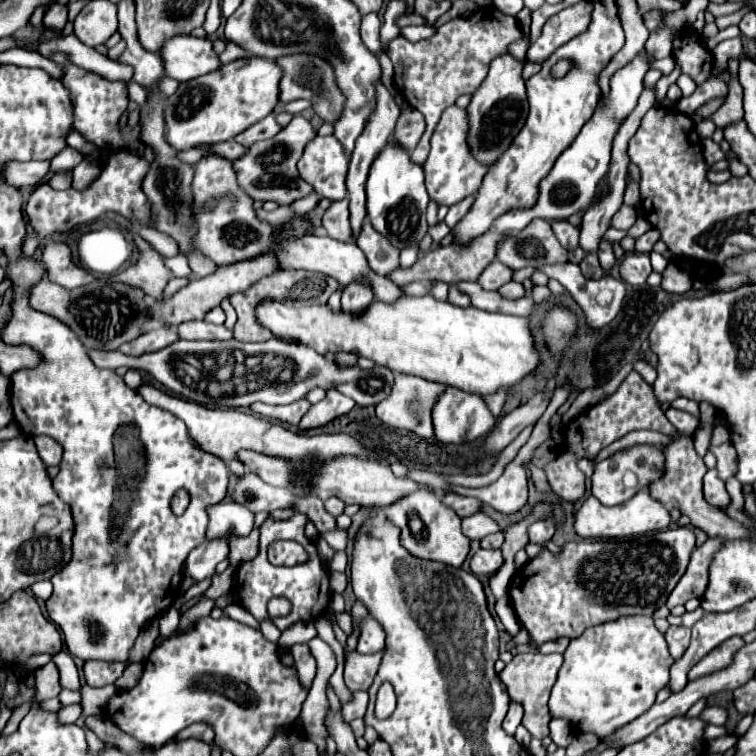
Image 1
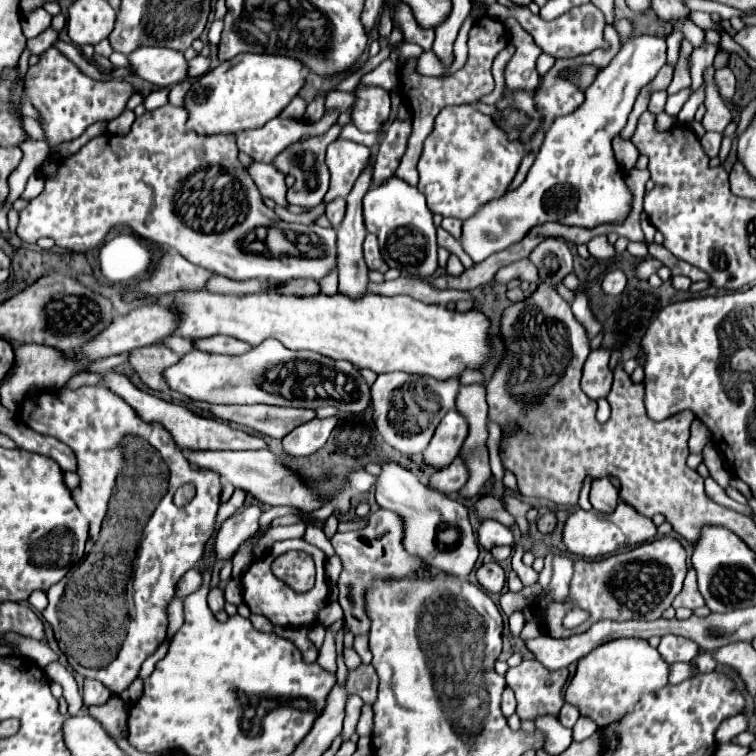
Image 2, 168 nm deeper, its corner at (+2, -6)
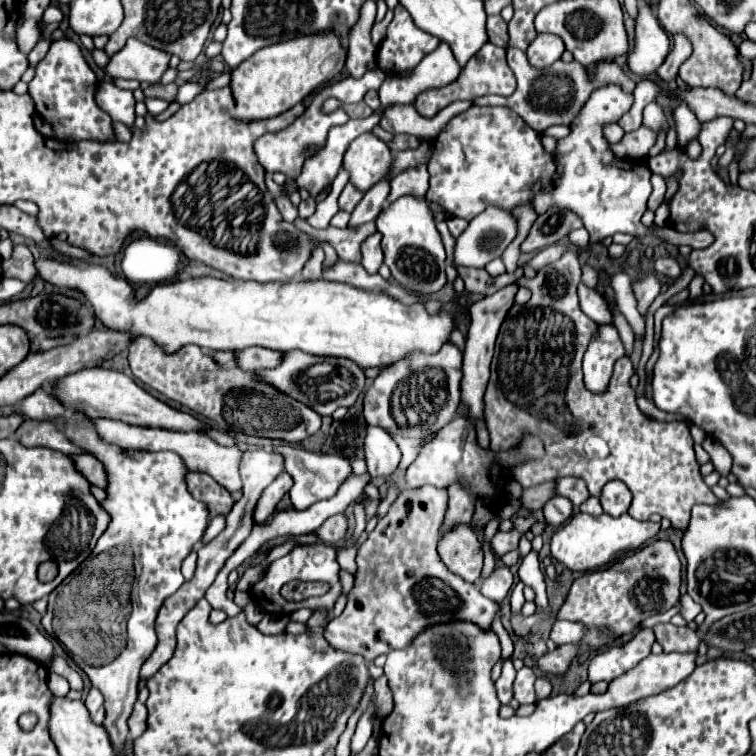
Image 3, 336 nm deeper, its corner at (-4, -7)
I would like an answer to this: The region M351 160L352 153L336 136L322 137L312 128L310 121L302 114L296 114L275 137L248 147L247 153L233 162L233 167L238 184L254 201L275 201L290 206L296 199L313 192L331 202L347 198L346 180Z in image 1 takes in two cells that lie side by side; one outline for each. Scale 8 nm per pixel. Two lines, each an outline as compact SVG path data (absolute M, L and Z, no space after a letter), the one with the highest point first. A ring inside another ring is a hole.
M302 114L293 115L290 123L283 127L275 137L256 142L247 148L247 153L233 162L238 184L244 192L249 193L254 201L275 201L279 205L290 206L296 199L310 196L315 192L314 186L301 179L297 167L298 160L304 154L305 147L318 136Z
M316 136L305 147L296 164L303 181L314 186L315 194L331 202L347 198L346 186L352 153L336 136Z

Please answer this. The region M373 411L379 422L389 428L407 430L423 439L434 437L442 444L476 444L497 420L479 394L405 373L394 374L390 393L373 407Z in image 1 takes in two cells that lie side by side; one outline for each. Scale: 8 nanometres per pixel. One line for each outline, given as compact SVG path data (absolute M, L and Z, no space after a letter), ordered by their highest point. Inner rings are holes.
M395 373L390 393L373 407L374 414L379 422L383 422L389 428L407 430L423 439L433 438L433 407L437 405L438 397L447 387L448 385L427 381L422 377Z
M448 386L446 391L438 397L437 405L433 407L434 438L442 444L476 444L490 432L496 420L497 418L479 394L466 393L466 391Z

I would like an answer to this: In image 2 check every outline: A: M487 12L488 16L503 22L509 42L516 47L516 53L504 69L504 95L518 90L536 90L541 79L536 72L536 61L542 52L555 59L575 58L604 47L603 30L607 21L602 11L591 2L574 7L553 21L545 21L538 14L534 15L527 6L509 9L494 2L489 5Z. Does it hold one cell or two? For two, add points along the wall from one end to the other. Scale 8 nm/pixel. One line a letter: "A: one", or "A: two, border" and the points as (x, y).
A: two, border (502, 21), (509, 16), (514, 17), (542, 51)

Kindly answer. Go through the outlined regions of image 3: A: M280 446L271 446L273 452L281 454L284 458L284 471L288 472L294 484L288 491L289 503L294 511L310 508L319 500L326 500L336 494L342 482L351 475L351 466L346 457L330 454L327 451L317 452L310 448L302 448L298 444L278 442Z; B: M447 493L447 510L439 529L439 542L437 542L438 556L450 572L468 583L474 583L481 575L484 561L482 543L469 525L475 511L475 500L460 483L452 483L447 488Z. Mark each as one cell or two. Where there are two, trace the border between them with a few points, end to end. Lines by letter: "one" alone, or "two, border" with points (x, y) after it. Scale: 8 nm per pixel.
A: one
B: two, border (468, 525), (459, 524), (439, 539)

